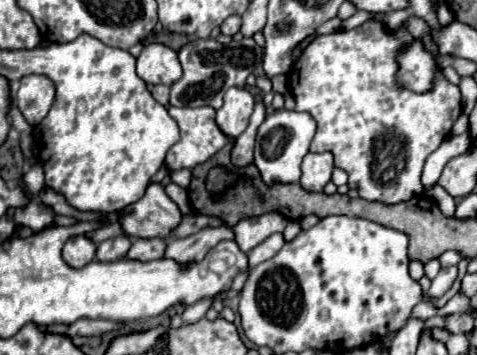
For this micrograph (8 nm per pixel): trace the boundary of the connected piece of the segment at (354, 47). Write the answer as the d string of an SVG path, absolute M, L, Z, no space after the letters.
M367 20L353 30L317 36L301 52L289 72L289 86L297 100L297 110L309 112L317 122L311 152L331 152L335 166L349 174L349 186L357 188L359 196L365 200L397 204L419 196L423 192L423 162L451 134L451 126L461 112L461 92L445 78L443 72L435 74L431 92L407 92L407 88L399 88L399 84L395 84L395 72L399 70L395 56L399 56L411 40L415 38L405 24L397 30L389 30L379 20Z

